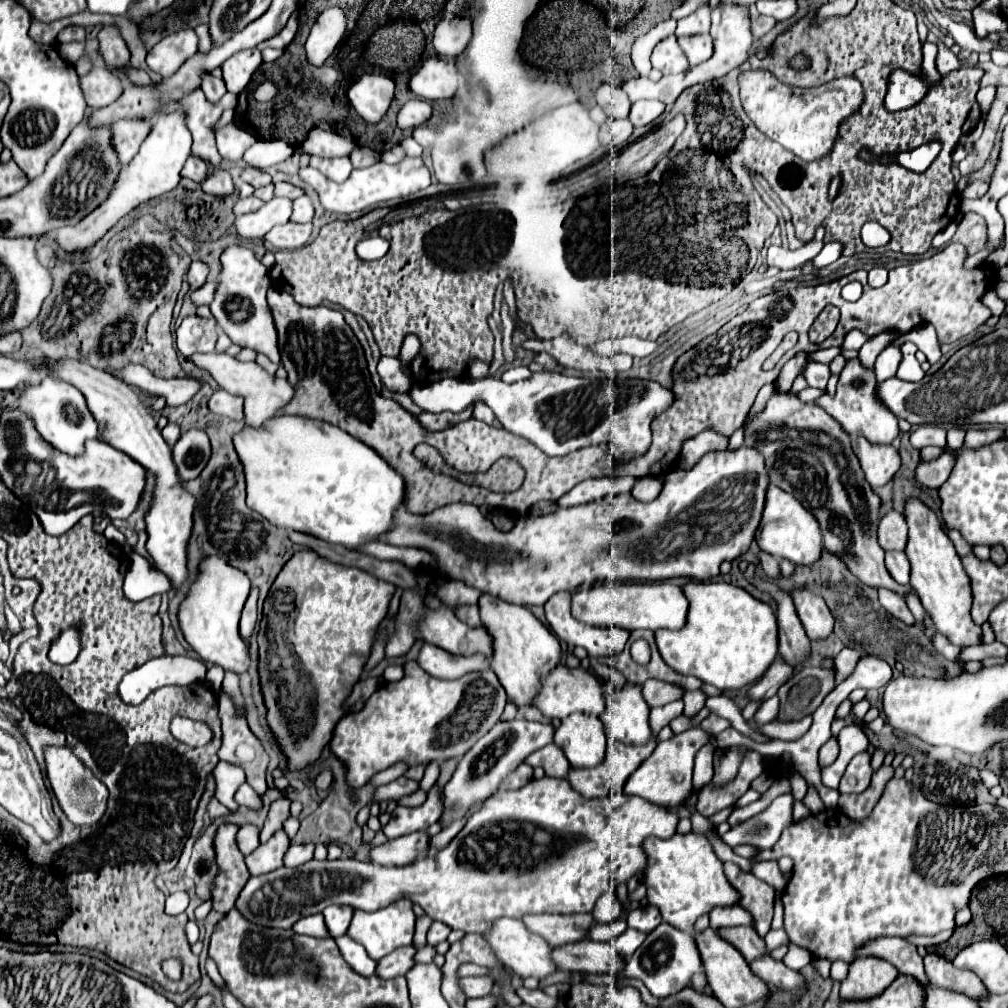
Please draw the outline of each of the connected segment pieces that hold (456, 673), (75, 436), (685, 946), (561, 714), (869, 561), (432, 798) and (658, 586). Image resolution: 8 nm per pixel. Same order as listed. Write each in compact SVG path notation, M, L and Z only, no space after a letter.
M423 644L417 662L427 674L435 678L461 678L469 672L489 668L489 660L483 658L483 654L473 654L463 658L463 656L453 656L451 652L431 644Z
M49 376L41 384L31 384L29 388L23 388L19 394L17 410L25 412L33 420L33 426L37 426L37 432L65 454L79 456L83 452L85 440L99 436L97 422L91 416L81 392L59 378Z
M661 922L645 942L635 950L635 954L625 964L627 978L639 978L655 998L667 998L689 986L695 972L701 970L701 958L691 932L677 932L677 928Z
M559 664L549 676L541 676L541 692L537 692L537 700L533 700L533 706L541 710L543 716L549 720L565 718L571 712L587 712L593 716L601 716L605 712L605 696L601 682L583 668L567 668L565 664Z
M775 390L767 400L765 408L757 416L747 418L743 428L745 428L743 444L749 448L757 448L765 456L765 468L769 472L771 484L793 494L805 508L809 508L809 512L813 512L813 516L821 526L825 548L837 554L861 582L875 588L889 588L905 596L911 588L897 584L885 570L885 562L883 562L885 552L875 536L879 522L879 512L877 512L879 500L861 472L859 460L851 450L849 434L839 424L835 424L835 420L821 406L813 402L801 402L793 392L781 392L781 390Z
M435 786L427 794L425 804L421 804L417 808L397 806L391 812L391 820L383 828L383 832L389 840L393 840L393 838L399 838L399 836L405 836L405 834L411 834L411 832L427 830L439 818L441 818L441 802L439 802L439 790Z
M609 580L587 590L573 592L573 616L591 626L617 626L625 630L681 628L687 616L687 598L683 590L669 582L617 582Z

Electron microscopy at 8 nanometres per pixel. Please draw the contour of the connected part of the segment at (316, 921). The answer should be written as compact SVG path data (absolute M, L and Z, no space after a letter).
M313 914L313 916L305 916L301 918L293 930L297 934L307 934L307 936L317 936L317 938L329 938L329 930L325 928L325 920L323 914Z

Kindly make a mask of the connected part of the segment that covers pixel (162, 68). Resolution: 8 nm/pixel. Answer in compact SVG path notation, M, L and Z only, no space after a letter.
M193 30L173 32L147 52L147 66L159 72L163 78L169 78L195 52L197 52L197 36Z

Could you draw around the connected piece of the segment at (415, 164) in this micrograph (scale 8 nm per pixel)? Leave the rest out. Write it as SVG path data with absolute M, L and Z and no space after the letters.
M405 158L403 162L397 162L393 166L387 166L387 164L379 162L379 164L373 164L369 168L357 168L341 184L327 180L317 170L315 172L313 170L311 172L299 172L299 176L315 188L315 192L319 196L319 204L323 206L323 210L337 212L337 214L359 212L363 208L375 206L377 202L391 200L391 198L405 198L405 196L415 194L415 192L427 188L431 184L431 172L427 170L427 166L423 164L421 158Z

